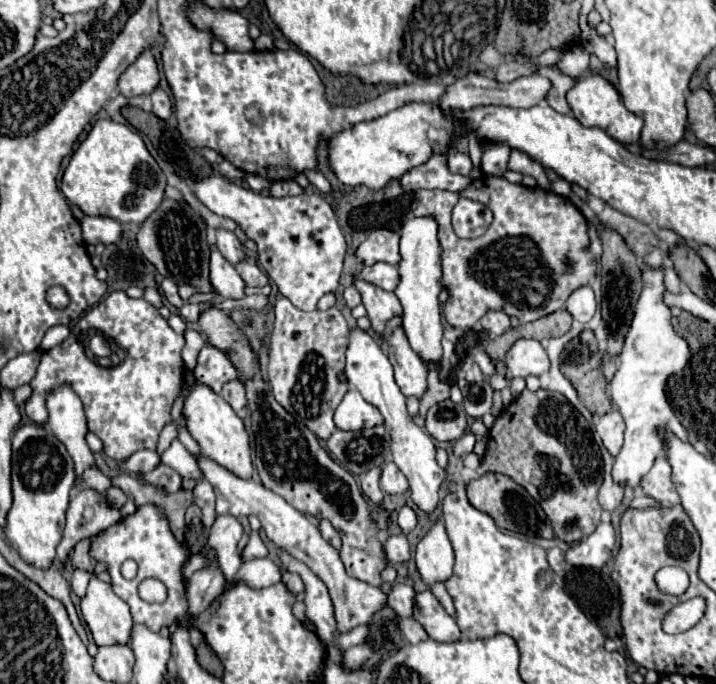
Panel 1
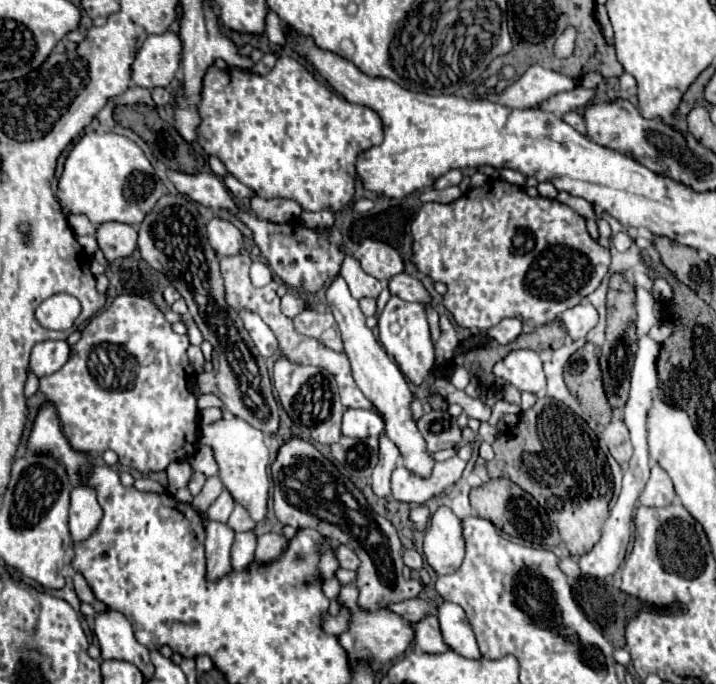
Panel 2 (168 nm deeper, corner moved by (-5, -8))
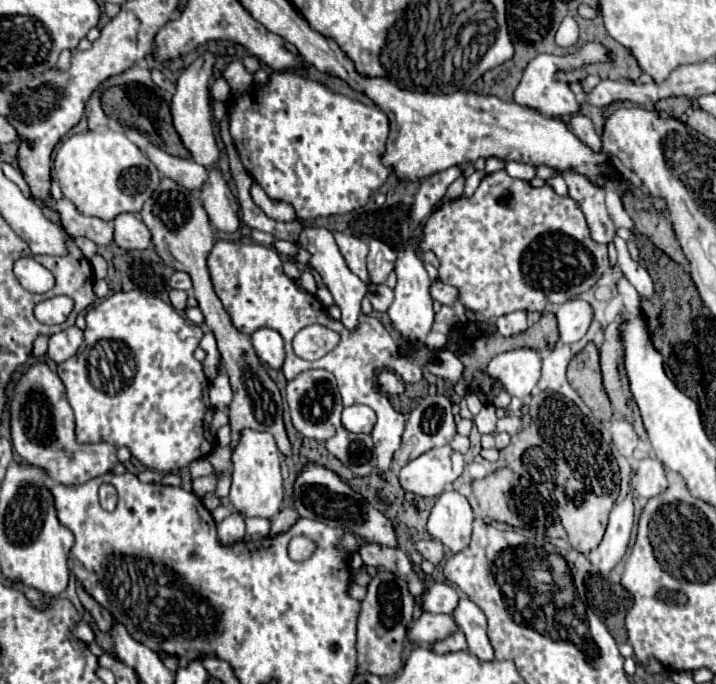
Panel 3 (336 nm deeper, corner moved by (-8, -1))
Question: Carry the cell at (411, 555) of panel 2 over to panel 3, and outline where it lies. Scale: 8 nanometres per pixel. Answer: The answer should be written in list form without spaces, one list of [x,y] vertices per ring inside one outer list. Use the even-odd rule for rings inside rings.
[[[429,539],[429,541],[417,541],[415,547],[423,555],[423,559],[431,561],[433,565],[437,565],[441,561],[441,557],[443,557],[443,545],[439,541],[433,541],[433,539]]]

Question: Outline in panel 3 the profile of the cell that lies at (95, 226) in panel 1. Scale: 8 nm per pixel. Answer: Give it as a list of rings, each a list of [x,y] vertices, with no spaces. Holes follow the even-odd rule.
[[[121,213],[113,221],[115,243],[121,249],[147,249],[151,247],[151,233],[145,223],[131,213]]]

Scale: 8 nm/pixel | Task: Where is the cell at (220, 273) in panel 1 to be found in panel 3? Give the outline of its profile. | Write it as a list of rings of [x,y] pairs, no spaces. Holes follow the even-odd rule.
[[[261,327],[251,335],[251,341],[253,341],[253,347],[255,347],[257,355],[261,357],[261,361],[271,365],[273,369],[279,369],[283,365],[283,359],[285,359],[283,339],[275,329]]]

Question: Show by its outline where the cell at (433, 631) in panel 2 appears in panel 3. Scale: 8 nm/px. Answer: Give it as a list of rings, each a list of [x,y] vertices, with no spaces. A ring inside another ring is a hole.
[[[455,631],[451,633],[449,637],[441,639],[441,641],[435,641],[433,643],[433,651],[435,653],[449,653],[449,651],[465,651],[467,649],[467,643],[465,643],[465,637],[461,631]]]

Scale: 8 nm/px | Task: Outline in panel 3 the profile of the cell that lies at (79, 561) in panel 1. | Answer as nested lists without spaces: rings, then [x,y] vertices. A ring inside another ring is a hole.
[[[77,581],[77,595],[79,595],[79,599],[81,599],[81,603],[83,603],[83,607],[93,615],[93,619],[97,621],[97,625],[99,625],[99,629],[101,631],[109,631],[111,629],[111,625],[115,623],[115,619],[111,617],[111,613],[107,611],[107,609],[103,609],[85,589],[83,589],[83,585]]]

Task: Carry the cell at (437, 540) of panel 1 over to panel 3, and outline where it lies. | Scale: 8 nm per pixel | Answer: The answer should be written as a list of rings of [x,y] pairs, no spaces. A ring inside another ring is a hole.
[[[445,491],[431,509],[427,531],[455,555],[471,543],[473,519],[469,501],[457,491]]]

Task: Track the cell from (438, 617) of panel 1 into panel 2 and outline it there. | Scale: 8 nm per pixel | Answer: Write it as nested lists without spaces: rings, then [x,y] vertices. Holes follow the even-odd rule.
[[[444,602],[440,606],[438,618],[440,618],[442,636],[444,636],[446,644],[454,652],[458,652],[464,658],[474,658],[474,660],[482,658],[480,652],[478,652],[478,644],[476,644],[474,632],[472,632],[472,628],[468,624],[466,612],[458,604]]]

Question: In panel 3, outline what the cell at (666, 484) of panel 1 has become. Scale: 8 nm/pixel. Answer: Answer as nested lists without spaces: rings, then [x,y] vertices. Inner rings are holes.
[[[649,457],[639,463],[637,475],[635,475],[635,491],[639,497],[645,497],[645,499],[651,499],[667,491],[667,475],[659,459]]]

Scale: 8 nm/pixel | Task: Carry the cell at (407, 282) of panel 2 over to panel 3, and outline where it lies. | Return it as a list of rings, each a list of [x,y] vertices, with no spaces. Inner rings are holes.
[[[435,281],[433,285],[431,285],[431,297],[433,297],[433,301],[439,301],[439,303],[443,303],[443,305],[457,305],[457,289],[455,287],[451,287],[451,285],[445,285],[445,283],[441,283],[441,281]]]

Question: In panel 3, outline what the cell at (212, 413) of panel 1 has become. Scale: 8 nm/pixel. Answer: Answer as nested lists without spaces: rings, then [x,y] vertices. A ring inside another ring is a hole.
[[[243,429],[239,443],[231,453],[231,493],[229,499],[237,511],[249,517],[271,519],[281,511],[283,483],[281,483],[281,453],[269,433]]]

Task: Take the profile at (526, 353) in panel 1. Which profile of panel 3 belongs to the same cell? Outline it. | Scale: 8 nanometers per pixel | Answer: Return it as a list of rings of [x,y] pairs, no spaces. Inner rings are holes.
[[[513,349],[491,359],[487,375],[503,383],[503,389],[513,397],[525,397],[533,391],[541,377],[541,357],[535,349]]]

